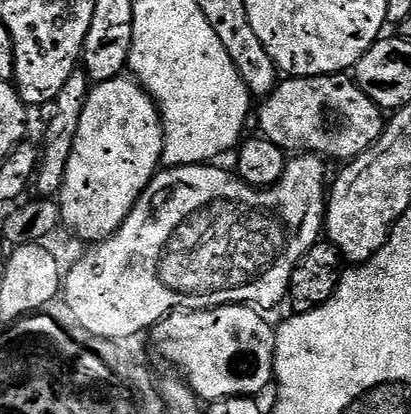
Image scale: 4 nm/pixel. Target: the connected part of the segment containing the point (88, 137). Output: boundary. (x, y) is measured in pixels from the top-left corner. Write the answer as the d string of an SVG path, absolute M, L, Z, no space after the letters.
M122 74L115 75L95 83L94 88L89 89L89 98L82 103L80 126L76 130L66 177L62 183L60 220L70 220L70 224L82 232L85 242L107 240L117 231L162 164L164 125L159 105L137 79L125 80L124 77Z

